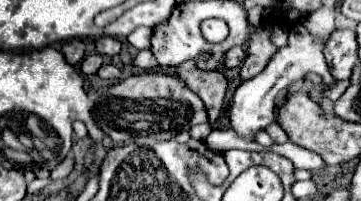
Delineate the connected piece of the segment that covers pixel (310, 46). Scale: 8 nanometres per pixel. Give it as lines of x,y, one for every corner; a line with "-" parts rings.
300,23
294,25
290,35
288,35
288,45
280,47
272,55
272,59
268,61
264,71
238,85
238,89
234,93
234,103
230,109
230,127
242,137
254,137
254,133
258,129
266,129
276,119
276,115
272,111
276,107
276,103
274,103
276,95
282,93
284,89
288,89
288,85
292,85
292,81
306,79
308,73
320,75
326,84
334,83
335,79
329,72
326,61
324,61
322,49
324,49
324,41
314,37
304,25
300,25

